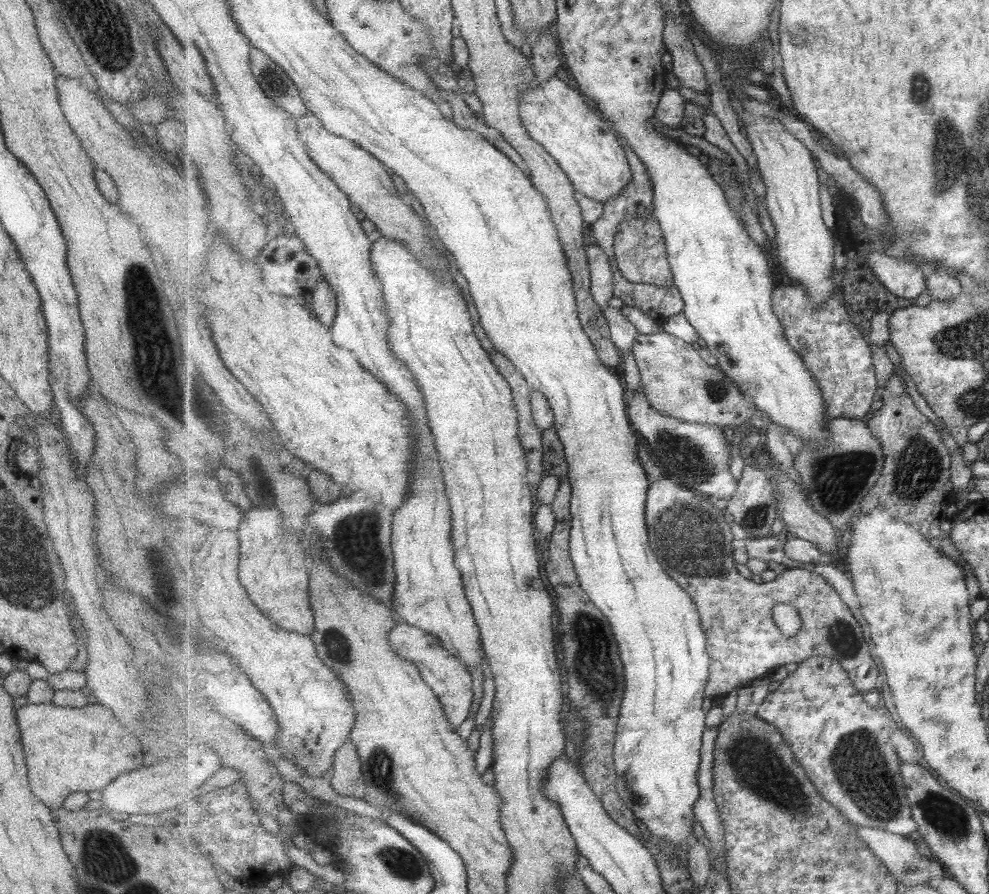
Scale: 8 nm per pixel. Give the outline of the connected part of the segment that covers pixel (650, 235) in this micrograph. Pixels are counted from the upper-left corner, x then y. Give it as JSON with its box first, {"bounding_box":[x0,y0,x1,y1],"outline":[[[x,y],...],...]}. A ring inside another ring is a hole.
{"bounding_box":[615,214,675,287],"outline":[[[648,214],[647,218],[628,216],[623,224],[620,224],[615,248],[619,268],[627,280],[635,284],[654,284],[666,287],[675,285],[674,271],[671,268],[666,247],[666,237],[654,214]]]}

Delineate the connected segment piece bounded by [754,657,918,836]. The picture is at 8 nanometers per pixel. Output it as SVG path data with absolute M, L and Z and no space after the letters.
M811 657L798 665L795 671L788 673L788 676L781 681L778 689L772 693L768 693L762 704L755 708L754 711L759 718L778 727L786 743L791 746L794 751L794 757L803 767L803 770L806 770L807 777L811 779L815 787L819 788L819 794L823 794L823 798L827 798L829 803L833 804L833 802L835 802L835 809L847 816L847 819L851 820L853 825L858 827L878 828L893 834L907 836L907 834L918 830L918 824L912 815L910 799L907 796L906 783L905 780L903 780L902 762L897 750L895 750L895 745L891 742L891 732L893 732L892 728L895 728L895 722L891 719L891 715L885 715L886 709L881 708L881 706L881 704L871 706L871 704L865 702L863 691L859 690L858 687L854 685L854 682L850 679L850 674L838 660L829 657Z

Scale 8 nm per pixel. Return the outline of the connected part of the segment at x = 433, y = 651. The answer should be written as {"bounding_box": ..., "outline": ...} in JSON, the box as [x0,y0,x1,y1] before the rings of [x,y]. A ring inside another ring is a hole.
{"bounding_box":[390,622,475,728],"outline":[[[399,622],[394,629],[390,630],[390,645],[399,655],[409,658],[411,662],[415,663],[415,666],[419,667],[422,677],[426,679],[426,683],[442,702],[448,721],[455,728],[461,726],[467,720],[467,716],[471,714],[473,694],[475,694],[473,692],[473,678],[471,678],[466,664],[450,650],[447,650],[440,638],[409,623]]]}

